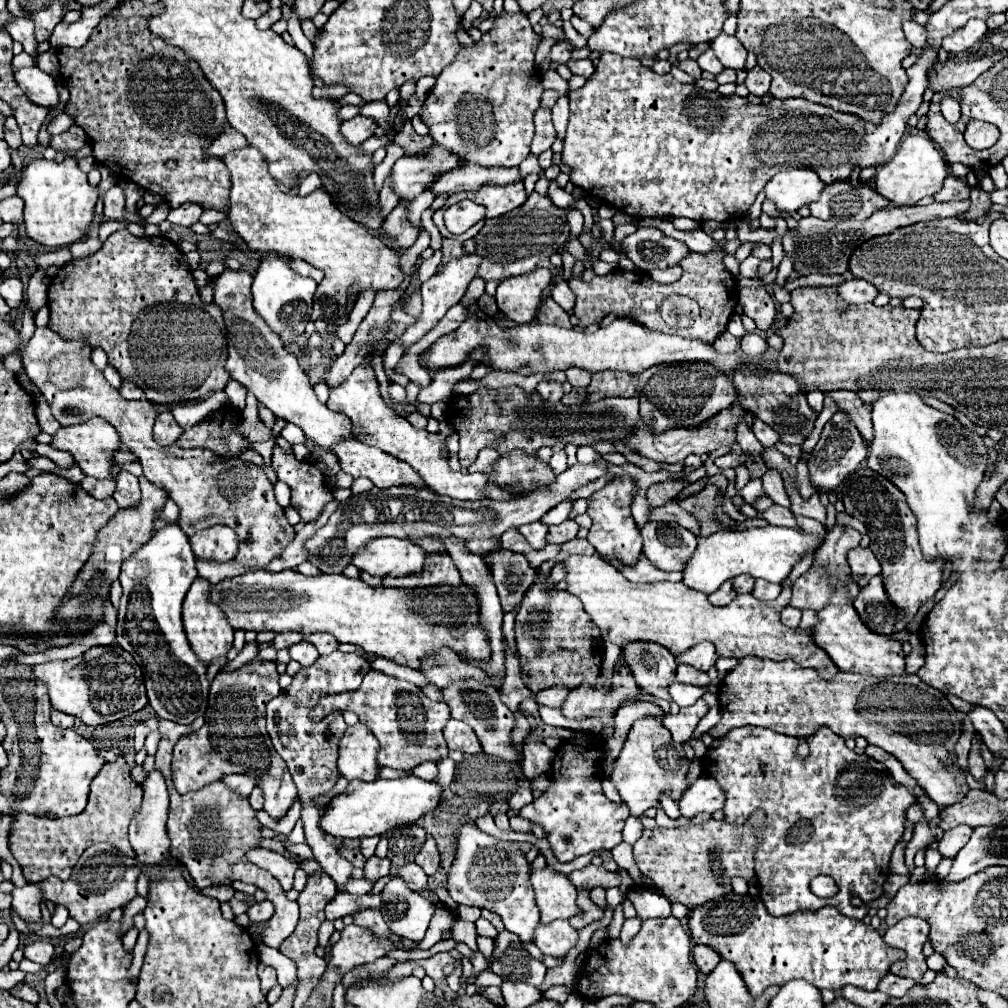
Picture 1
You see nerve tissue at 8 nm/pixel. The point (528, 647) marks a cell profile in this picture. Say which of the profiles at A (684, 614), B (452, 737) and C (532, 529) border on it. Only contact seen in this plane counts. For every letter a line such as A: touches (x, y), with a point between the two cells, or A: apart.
A: touches (587, 613)
B: apart
C: apart

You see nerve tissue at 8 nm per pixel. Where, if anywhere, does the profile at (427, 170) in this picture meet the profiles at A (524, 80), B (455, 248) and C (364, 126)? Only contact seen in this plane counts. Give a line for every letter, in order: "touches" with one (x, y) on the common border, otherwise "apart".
A: touches (451, 151)
B: apart
C: apart

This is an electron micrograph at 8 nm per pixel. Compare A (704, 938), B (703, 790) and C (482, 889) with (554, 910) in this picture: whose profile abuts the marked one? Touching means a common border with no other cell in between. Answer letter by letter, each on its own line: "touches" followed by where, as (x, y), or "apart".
A: apart
B: apart
C: touches (534, 895)

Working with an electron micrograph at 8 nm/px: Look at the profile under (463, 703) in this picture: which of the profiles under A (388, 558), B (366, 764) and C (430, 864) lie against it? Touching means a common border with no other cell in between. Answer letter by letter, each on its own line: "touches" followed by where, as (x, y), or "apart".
A: apart
B: apart
C: apart

